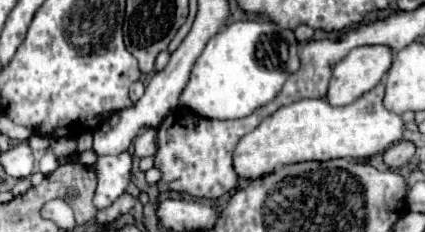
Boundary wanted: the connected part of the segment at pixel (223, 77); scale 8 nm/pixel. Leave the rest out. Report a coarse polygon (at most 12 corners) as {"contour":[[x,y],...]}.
{"contour":[[269,20],[213,36],[181,94],[209,120],[271,102],[297,40]]}

